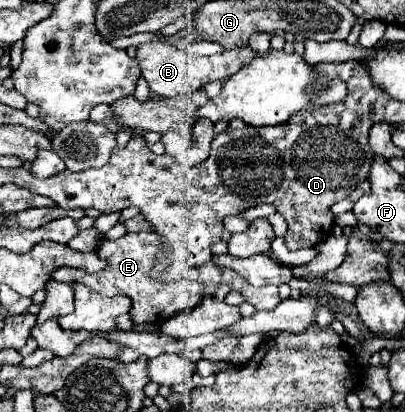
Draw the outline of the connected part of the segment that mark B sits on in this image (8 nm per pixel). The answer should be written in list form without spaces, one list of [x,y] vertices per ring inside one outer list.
[[[143,43],[137,47],[137,63],[141,67],[141,73],[145,81],[149,83],[149,89],[153,95],[159,97],[173,97],[181,93],[193,93],[201,89],[203,85],[217,81],[221,77],[233,75],[241,69],[239,59],[207,59],[207,57],[187,57],[185,51],[181,51],[175,45],[167,43]]]

